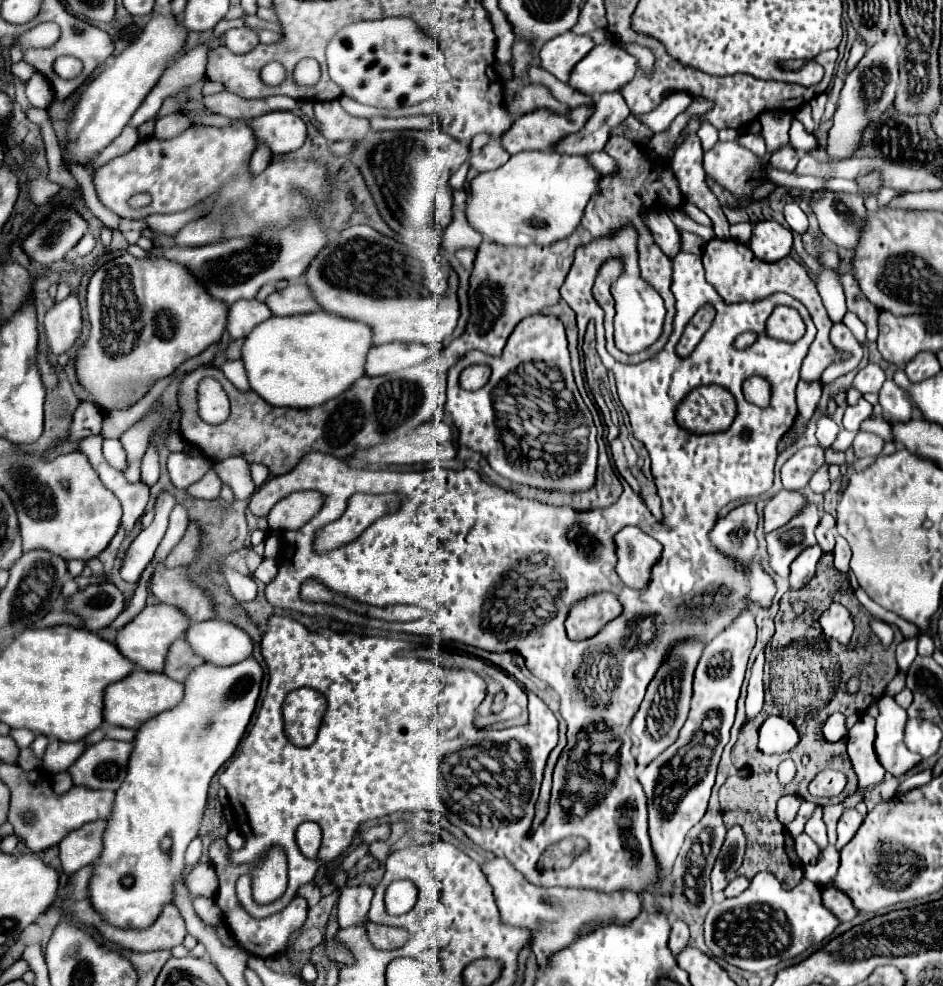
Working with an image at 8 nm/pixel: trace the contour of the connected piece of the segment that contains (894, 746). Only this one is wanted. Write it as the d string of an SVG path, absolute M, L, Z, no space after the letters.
M882 696L878 700L878 718L876 718L876 742L874 742L874 750L876 750L876 756L880 760L880 764L884 766L886 772L890 772L892 776L902 776L906 774L912 766L916 766L922 758L914 752L910 752L906 746L904 746L904 724L908 720L906 716L906 710L900 708L892 696Z

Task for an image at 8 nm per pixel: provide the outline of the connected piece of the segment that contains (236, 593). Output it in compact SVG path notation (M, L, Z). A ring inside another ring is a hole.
M228 568L226 572L222 572L228 586L232 588L232 596L238 600L238 602L248 602L248 600L254 600L256 598L256 582L254 578L250 576L244 576L232 568Z

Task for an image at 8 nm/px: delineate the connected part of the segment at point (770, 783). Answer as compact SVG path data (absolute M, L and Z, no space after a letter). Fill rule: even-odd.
M748 744L748 752L744 752L742 758L746 758L746 768L750 770L750 774L746 778L740 776L730 776L724 786L720 788L720 804L722 804L722 818L726 829L731 828L734 824L738 824L744 830L747 846L746 856L744 856L744 864L740 866L738 874L746 876L748 880L760 872L760 870L768 870L772 872L784 888L794 888L800 880L802 880L802 864L796 856L796 852L792 850L792 842L788 842L786 838L790 836L788 832L784 832L784 826L779 822L776 816L776 802L786 794L800 794L804 796L804 790L790 790L790 786L786 786L786 790L778 784L776 780L776 768L778 764L786 758L794 758L796 760L796 750L792 748L788 754L764 754L756 748L756 744Z

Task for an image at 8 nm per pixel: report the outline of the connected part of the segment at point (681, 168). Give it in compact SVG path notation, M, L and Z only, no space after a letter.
M686 136L682 146L674 152L670 160L670 168L674 176L680 182L680 190L686 198L686 202L696 204L700 210L704 210L712 224L716 238L730 238L730 222L726 214L720 208L720 202L716 194L706 184L706 174L702 168L702 148L698 136Z

